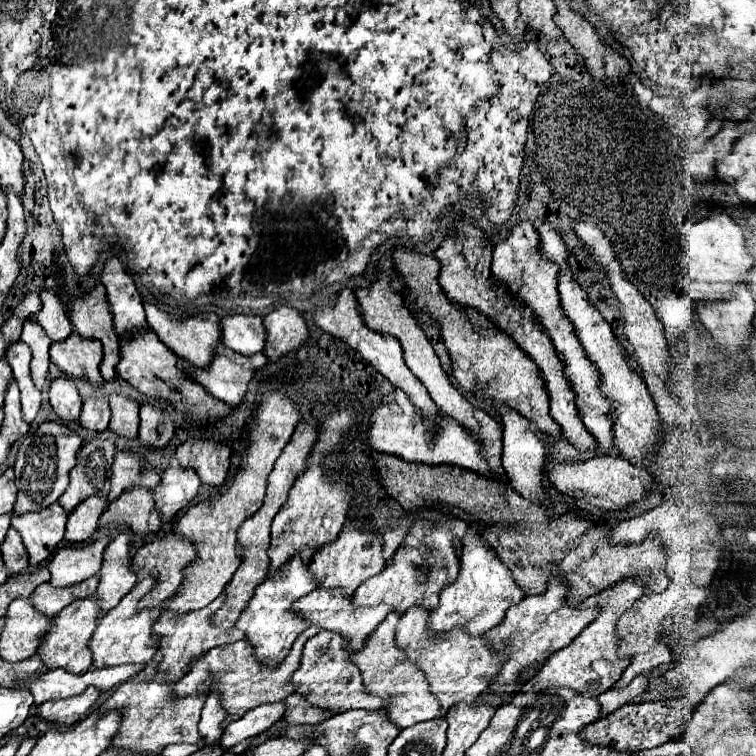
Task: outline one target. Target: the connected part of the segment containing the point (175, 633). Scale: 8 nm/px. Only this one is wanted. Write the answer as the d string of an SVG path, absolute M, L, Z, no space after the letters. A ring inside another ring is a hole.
M222 592L214 602L210 602L206 608L200 608L200 610L192 610L192 612L184 612L184 614L176 614L174 610L164 610L158 618L158 622L154 624L154 634L160 636L160 642L158 642L158 648L162 650L164 658L160 662L160 668L158 672L162 672L162 676L174 676L174 680L178 680L180 676L184 676L186 672L186 664L190 662L192 656L200 656L204 652L208 652L210 648L214 646L222 646L222 644L230 644L230 642L236 642L242 638L242 632L238 632L238 628L218 628L212 624L212 616L214 612L222 606L226 598L226 592Z

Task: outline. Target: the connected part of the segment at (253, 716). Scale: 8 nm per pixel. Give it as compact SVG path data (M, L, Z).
M284 702L262 704L258 708L252 708L250 712L244 712L238 720L232 720L226 724L222 738L220 738L220 746L232 748L234 744L240 744L242 740L246 740L250 736L256 736L258 732L266 730L272 722L282 718L284 712L286 712Z

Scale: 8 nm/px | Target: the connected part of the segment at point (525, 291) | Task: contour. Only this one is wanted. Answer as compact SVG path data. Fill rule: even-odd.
M528 220L518 222L518 226L508 230L508 234L502 242L494 244L492 276L498 282L502 282L512 292L512 296L522 300L524 306L532 310L536 324L542 326L542 330L546 334L550 334L556 354L564 362L564 376L570 382L572 392L576 394L576 406L578 406L578 416L580 416L582 424L586 426L586 430L590 434L594 434L596 442L602 448L610 448L612 446L612 424L608 418L610 406L606 404L608 400L598 392L598 372L596 372L594 364L590 364L590 360L586 360L586 354L584 354L582 346L578 344L578 338L574 336L570 322L566 322L566 316L562 314L562 310L558 306L560 304L558 290L556 290L558 268L538 256L536 244L538 244L538 234L536 234L532 222L528 222Z

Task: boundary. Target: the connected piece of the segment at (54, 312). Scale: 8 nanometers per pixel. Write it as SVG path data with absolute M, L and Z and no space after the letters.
M42 290L40 300L42 300L42 310L34 314L32 320L44 328L50 340L54 342L64 340L72 332L72 324L64 312L60 298L52 290Z

